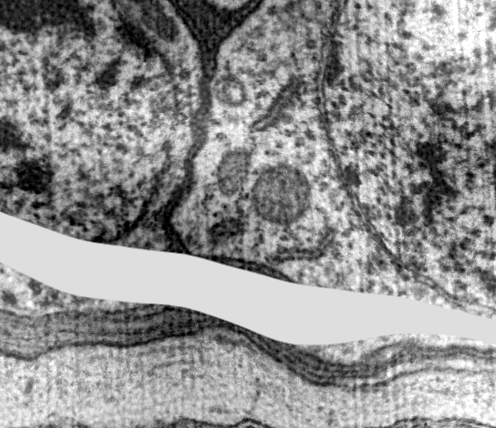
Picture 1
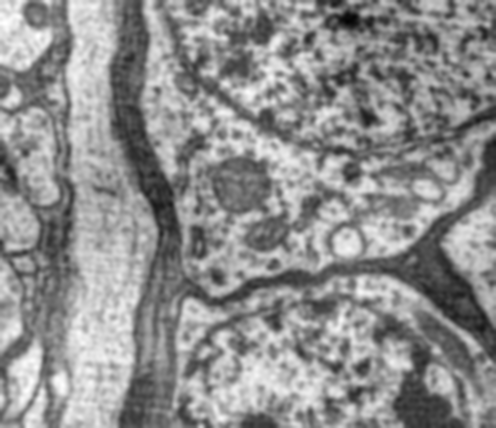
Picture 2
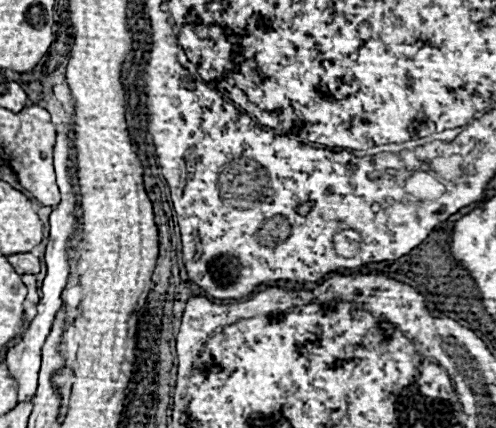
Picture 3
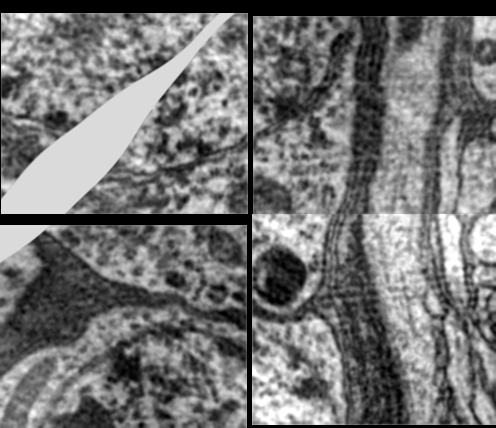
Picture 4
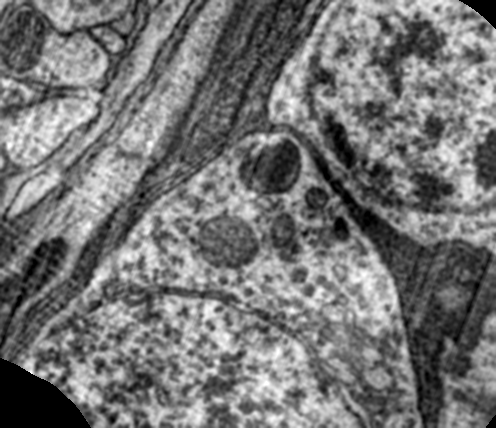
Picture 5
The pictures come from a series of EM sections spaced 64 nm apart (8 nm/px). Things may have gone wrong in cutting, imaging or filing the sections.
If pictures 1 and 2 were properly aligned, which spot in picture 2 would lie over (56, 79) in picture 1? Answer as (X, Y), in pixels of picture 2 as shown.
(362, 414)

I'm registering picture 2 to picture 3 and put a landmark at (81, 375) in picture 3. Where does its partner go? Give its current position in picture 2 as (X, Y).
(81, 375)

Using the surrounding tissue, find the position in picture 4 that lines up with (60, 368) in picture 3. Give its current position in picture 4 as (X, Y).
(454, 380)

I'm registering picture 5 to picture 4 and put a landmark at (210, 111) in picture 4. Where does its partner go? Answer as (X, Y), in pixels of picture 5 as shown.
(207, 336)

